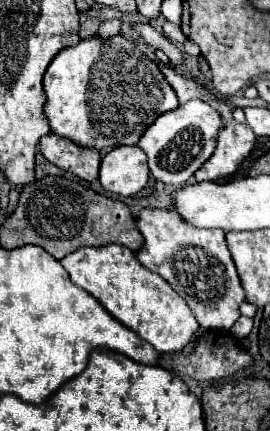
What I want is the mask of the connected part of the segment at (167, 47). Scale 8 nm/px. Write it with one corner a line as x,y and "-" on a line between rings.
134,24
134,30
152,46
152,48
156,48
156,50
162,50
168,58
170,58
170,64
180,64
182,62
182,52
180,52
180,48
176,48
164,34
160,34
160,32
156,32
150,24

